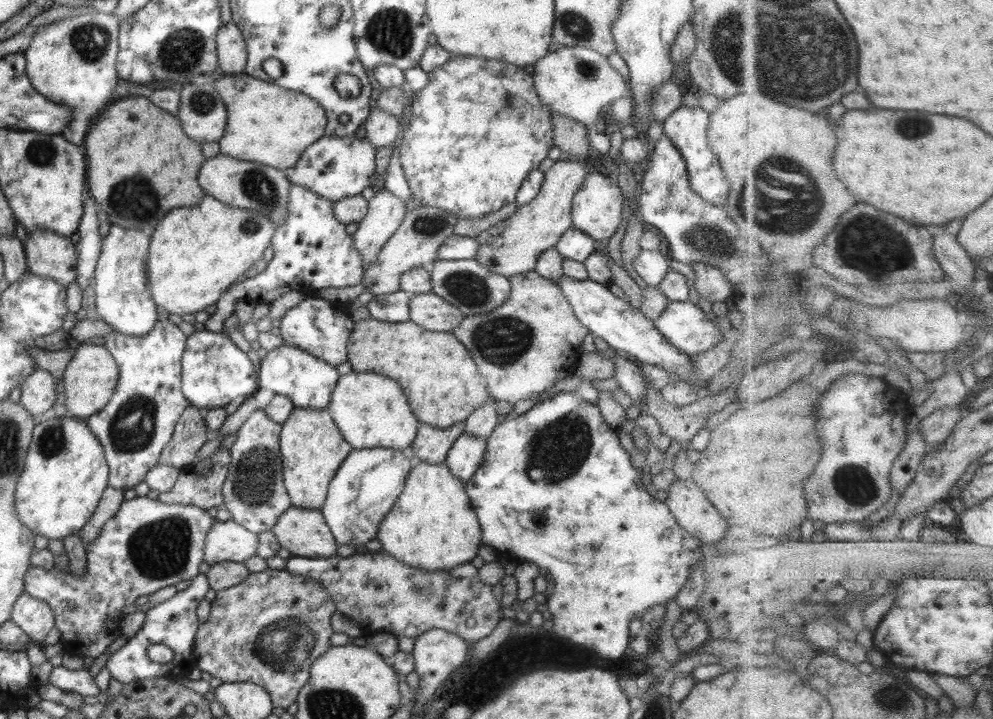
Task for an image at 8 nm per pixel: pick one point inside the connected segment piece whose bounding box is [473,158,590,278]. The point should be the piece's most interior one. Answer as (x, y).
(511, 247)

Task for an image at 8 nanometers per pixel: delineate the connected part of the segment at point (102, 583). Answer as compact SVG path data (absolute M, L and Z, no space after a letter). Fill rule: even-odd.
M135 496L130 500L124 499L124 502L118 506L118 512L112 514L102 526L102 532L96 536L95 540L90 542L90 546L85 547L86 552L86 575L81 578L77 578L75 575L70 573L70 568L60 570L57 566L53 566L51 569L45 569L40 566L31 565L28 568L28 572L24 576L24 592L28 595L31 595L37 600L42 600L46 602L55 615L55 629L61 634L61 643L64 645L63 653L78 656L78 657L90 657L96 659L99 655L106 652L106 649L121 635L122 632L114 630L115 622L118 621L120 617L123 617L124 613L122 609L124 607L132 605L137 598L141 596L152 595L155 592L167 586L176 585L183 580L192 580L200 573L198 566L202 564L204 560L204 547L206 542L206 535L210 532L211 526L214 526L214 522L217 520L214 519L207 510L198 508L194 505L184 505L184 504L166 504L158 499L150 499L145 496Z

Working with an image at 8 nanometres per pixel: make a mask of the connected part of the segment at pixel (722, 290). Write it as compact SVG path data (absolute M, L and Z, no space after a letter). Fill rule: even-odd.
M692 262L696 279L694 280L694 288L699 296L706 298L711 303L715 300L718 302L730 302L733 298L734 290L730 286L730 282L726 280L726 276L720 272L720 268L704 264L704 262Z

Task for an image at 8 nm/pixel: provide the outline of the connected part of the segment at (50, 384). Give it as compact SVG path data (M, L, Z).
M39 368L34 370L20 386L20 404L30 411L32 416L38 417L49 414L57 400L54 376Z

